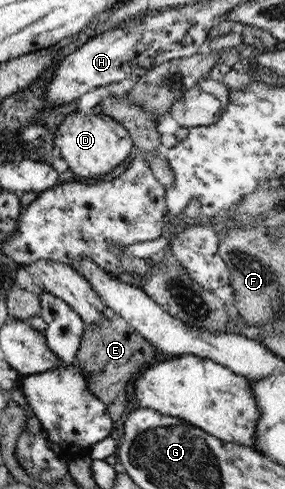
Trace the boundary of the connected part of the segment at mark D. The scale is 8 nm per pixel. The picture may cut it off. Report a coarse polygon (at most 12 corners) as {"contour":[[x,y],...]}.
{"contour":[[73,107],[54,133],[75,175],[88,181],[125,163],[126,127]]}

